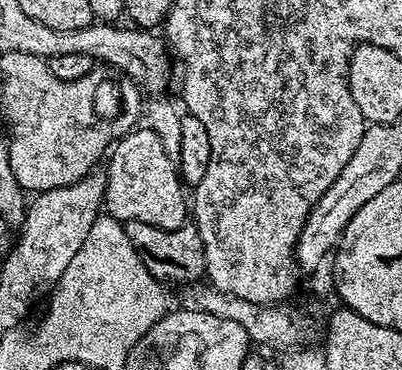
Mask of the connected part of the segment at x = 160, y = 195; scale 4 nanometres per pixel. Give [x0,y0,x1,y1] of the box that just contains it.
[103,126,187,229]

